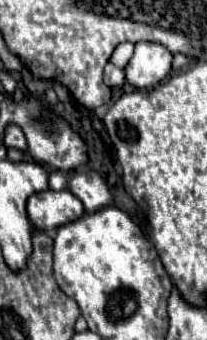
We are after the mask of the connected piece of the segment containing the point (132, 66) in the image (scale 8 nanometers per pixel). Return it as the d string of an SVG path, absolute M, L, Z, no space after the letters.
M136 42L134 56L126 64L126 82L150 90L172 70L172 52L158 42Z

